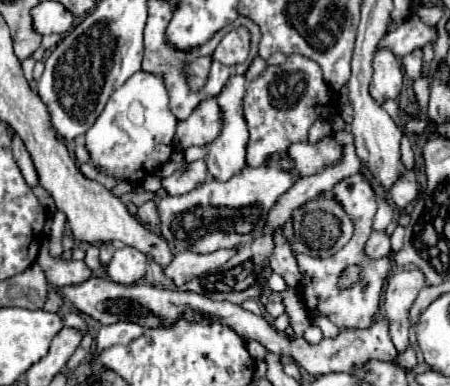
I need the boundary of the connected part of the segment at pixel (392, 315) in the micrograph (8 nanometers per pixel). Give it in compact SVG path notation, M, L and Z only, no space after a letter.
M397 268L387 280L383 314L389 320L389 334L399 352L403 352L409 346L409 310L423 286L425 276L421 274L421 270L407 272L403 268Z

